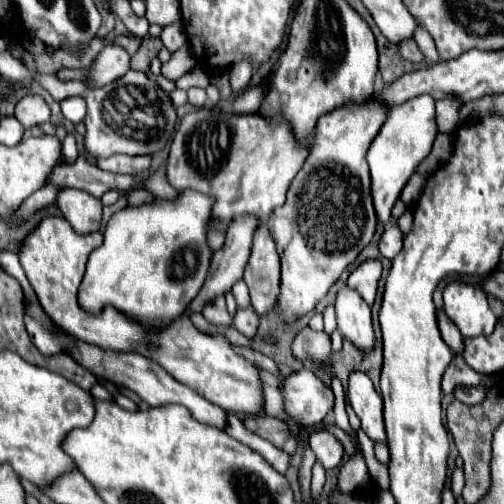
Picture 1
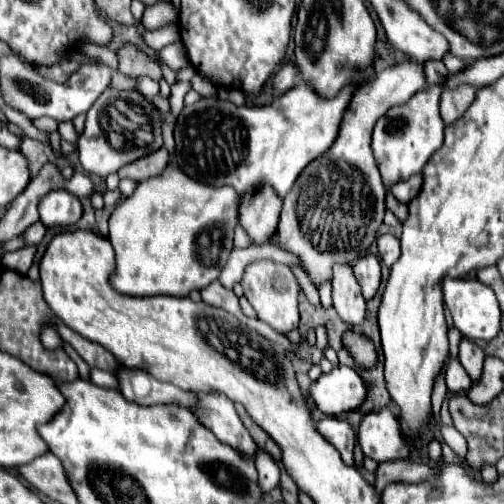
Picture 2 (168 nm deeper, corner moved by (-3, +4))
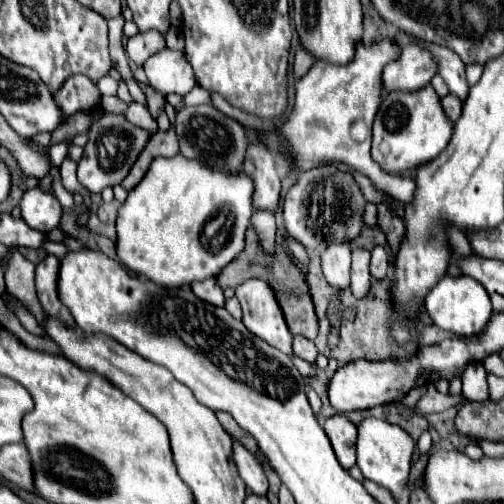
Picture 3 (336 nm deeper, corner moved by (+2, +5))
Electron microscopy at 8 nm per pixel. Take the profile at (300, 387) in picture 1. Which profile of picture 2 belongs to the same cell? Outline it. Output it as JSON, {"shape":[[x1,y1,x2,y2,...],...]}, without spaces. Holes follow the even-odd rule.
{"shape":[[338,365,310,385,310,397,324,413,348,413,356,411,364,403,366,383,354,369]]}

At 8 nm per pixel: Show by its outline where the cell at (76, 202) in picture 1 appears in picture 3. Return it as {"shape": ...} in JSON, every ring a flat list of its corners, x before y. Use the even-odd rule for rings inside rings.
{"shape":[[39,188,33,190,25,190,23,198,21,198,21,216,23,220,39,230,39,232,47,232,59,226,61,216,63,216,63,208,59,204,59,200]]}

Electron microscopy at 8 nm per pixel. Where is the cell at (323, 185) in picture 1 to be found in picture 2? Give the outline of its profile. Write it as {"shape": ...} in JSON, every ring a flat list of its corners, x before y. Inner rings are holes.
{"shape":[[404,61,380,69,376,77,362,83,342,119,336,143,300,173,290,193,284,197,282,217,276,231,280,247,302,259,304,271,314,285,330,281,336,263,356,261,376,239,384,217,386,189,370,149,372,129,390,107,402,105,424,87,426,75,418,61]]}

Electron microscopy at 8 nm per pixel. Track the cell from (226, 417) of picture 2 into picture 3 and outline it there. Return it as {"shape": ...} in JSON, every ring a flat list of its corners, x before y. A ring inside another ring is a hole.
{"shape":[[233,440,233,462,247,488,251,488,255,494,267,494,267,478,261,462,239,440]]}

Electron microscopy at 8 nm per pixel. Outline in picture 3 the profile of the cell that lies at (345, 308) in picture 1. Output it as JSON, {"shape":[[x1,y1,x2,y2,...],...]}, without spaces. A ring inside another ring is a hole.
{"shape":[[333,244,333,248,325,248,321,252,321,266,325,280,335,290,347,290,349,288,349,274,351,274,351,248,345,248,345,244]]}

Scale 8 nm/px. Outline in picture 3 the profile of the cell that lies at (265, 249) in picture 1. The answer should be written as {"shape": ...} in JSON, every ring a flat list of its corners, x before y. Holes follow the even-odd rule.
{"shape":[[251,278,245,284,237,286,235,294,241,302,243,324,247,330,291,356,291,332,269,282]]}

